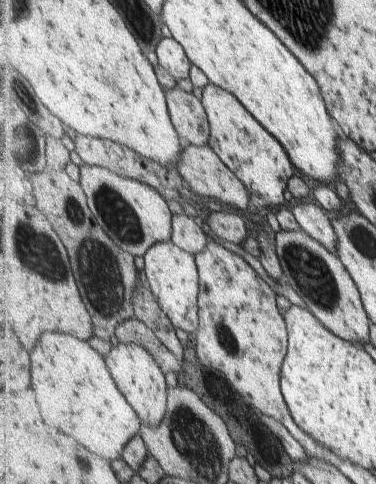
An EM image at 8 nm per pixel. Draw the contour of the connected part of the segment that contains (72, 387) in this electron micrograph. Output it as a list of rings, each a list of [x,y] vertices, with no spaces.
[[[46,332],[32,350],[32,378],[46,422],[78,438],[90,452],[106,460],[118,460],[126,445],[138,436],[141,418],[137,410],[118,388],[107,360],[87,341],[71,334]]]

